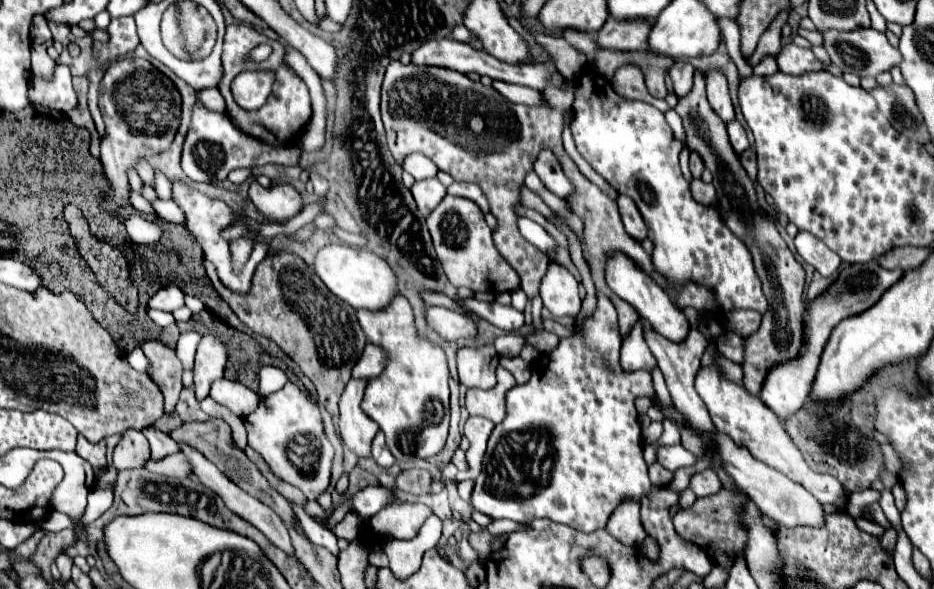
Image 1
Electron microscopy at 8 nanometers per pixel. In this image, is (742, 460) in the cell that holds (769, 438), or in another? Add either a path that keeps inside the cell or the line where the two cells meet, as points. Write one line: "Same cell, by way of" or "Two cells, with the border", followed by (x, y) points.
Two cells, with the border (717, 432), (724, 433), (724, 435), (733, 439), (742, 447), (748, 449), (754, 457), (787, 475)

